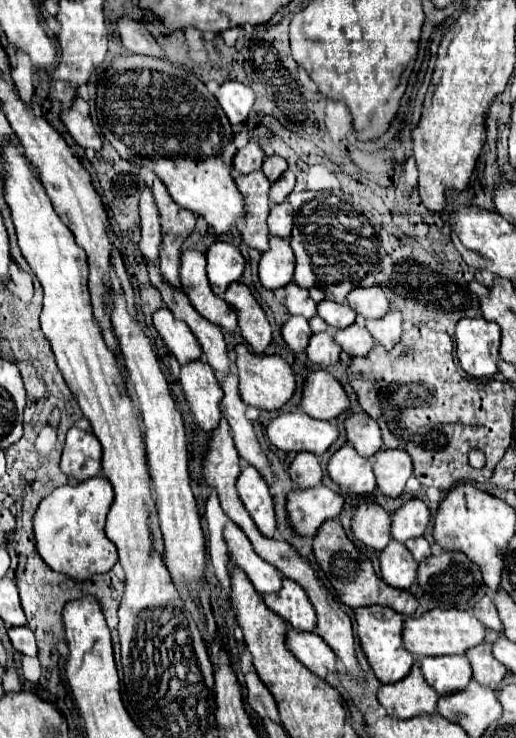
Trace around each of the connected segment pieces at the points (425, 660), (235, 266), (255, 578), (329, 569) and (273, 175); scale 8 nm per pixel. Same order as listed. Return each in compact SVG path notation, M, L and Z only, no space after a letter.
M446 655L446 657L422 657L422 675L438 695L448 695L462 691L472 679L472 667L466 655Z
M224 241L212 243L210 249L206 251L206 259L208 259L206 273L210 279L210 287L218 297L224 297L228 285L242 277L246 261L238 251L238 247Z
M228 523L224 527L224 541L228 545L230 559L248 575L248 579L260 595L280 591L282 575L274 565L266 563L262 557L256 555L248 537L236 523Z
M326 521L322 523L322 527L318 529L316 537L314 537L314 557L318 561L318 565L322 567L322 571L326 573L328 581L332 583L332 587L338 593L338 599L352 607L352 609L360 609L360 607L368 607L368 605L382 605L382 607L390 607L406 617L410 617L416 607L418 601L410 591L404 589L394 589L390 585L386 585L382 579L376 577L370 559L366 559L358 547L348 539L344 527L338 521Z
M272 155L272 157L266 157L264 159L264 165L262 165L262 171L264 171L264 175L270 179L270 181L276 181L284 171L286 171L286 161L282 159L282 157L276 157L276 155Z

